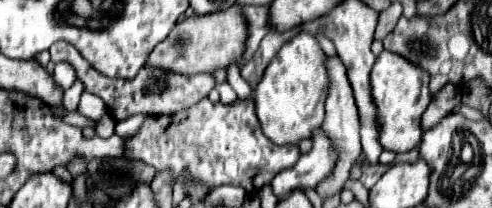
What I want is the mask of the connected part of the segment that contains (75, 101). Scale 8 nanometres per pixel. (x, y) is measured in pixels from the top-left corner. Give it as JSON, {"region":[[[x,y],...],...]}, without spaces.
{"region":[[[76,81],[64,92],[63,104],[67,111],[75,111],[77,109],[83,91],[83,84],[80,81]]]}

